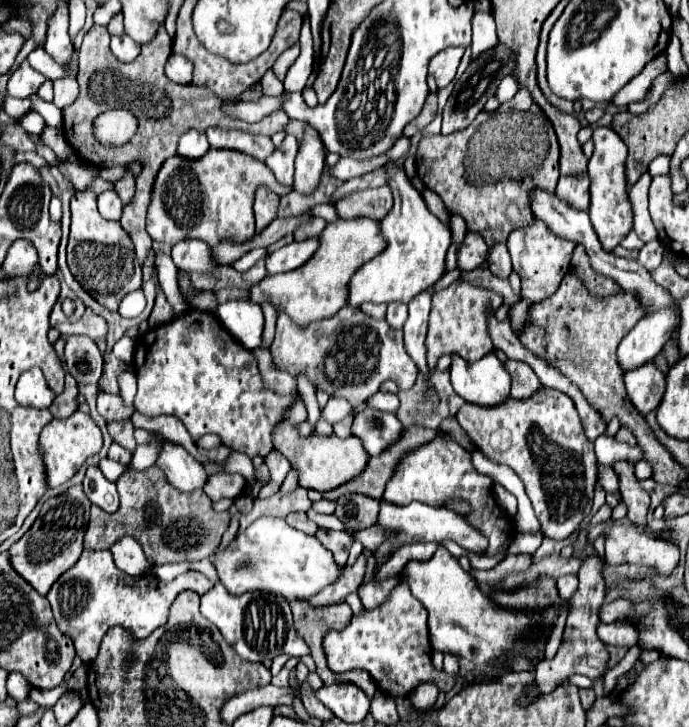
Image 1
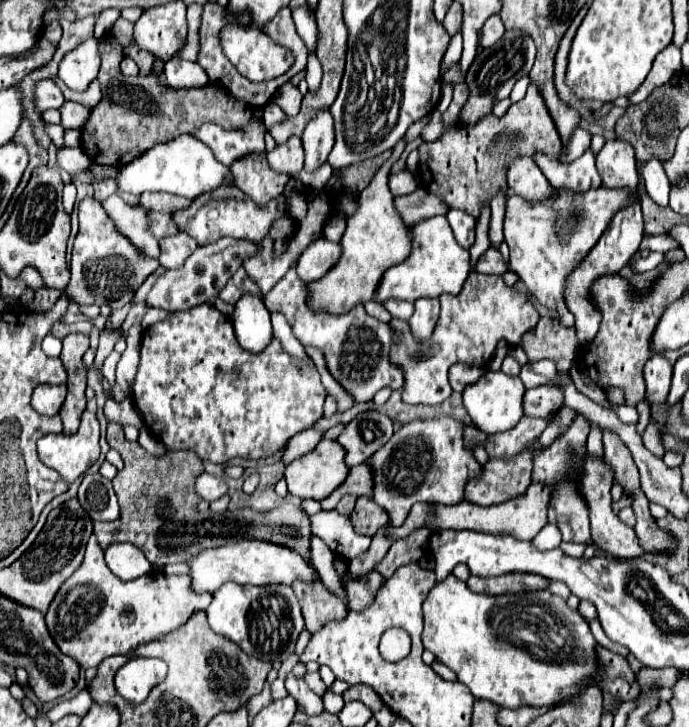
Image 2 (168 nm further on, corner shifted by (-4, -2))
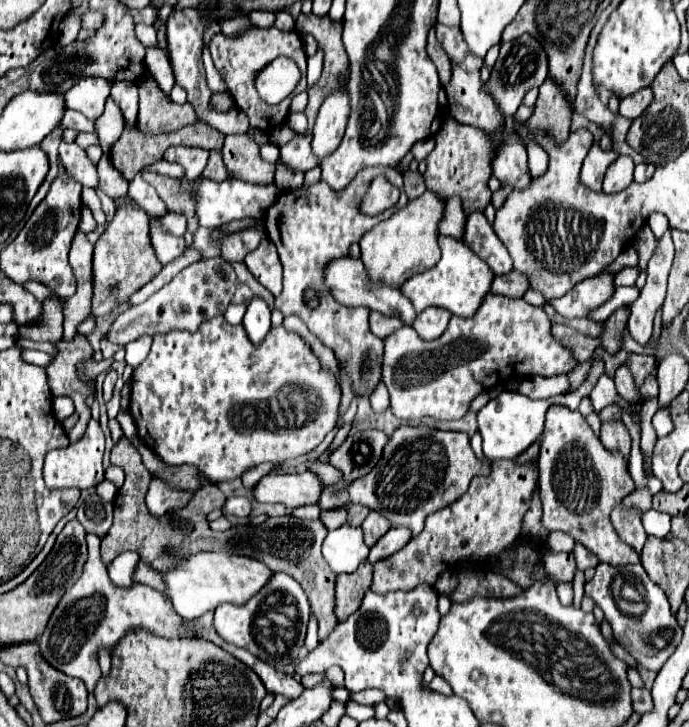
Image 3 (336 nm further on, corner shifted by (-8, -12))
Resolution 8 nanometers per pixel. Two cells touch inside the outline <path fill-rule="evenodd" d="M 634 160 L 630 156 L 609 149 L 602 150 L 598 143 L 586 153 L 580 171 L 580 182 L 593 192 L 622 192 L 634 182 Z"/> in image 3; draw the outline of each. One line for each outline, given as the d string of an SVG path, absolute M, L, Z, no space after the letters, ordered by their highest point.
M598 143L591 146L589 153L586 153L583 165L580 171L580 182L586 188L593 190L593 192L602 192L602 183L607 167L618 158L620 153L609 149L609 151L602 150Z
M619 155L616 160L607 167L602 183L602 191L606 193L622 192L634 182L634 160L630 156Z

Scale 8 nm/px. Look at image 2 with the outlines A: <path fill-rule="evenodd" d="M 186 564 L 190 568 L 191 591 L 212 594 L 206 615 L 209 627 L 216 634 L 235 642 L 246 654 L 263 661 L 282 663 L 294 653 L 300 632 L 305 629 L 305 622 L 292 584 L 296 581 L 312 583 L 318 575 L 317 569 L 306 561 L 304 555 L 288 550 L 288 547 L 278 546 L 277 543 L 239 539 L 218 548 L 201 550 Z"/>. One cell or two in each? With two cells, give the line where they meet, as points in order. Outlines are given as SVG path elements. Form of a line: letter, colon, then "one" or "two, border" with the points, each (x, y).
A: two, border (291, 585), (284, 582), (252, 585), (227, 581), (212, 594)

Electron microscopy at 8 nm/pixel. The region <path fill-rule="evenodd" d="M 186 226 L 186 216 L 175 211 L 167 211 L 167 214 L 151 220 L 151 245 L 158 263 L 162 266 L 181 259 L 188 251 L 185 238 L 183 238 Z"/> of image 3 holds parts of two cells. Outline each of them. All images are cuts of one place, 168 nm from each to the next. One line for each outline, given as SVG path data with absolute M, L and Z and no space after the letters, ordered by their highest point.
M167 211L167 214L158 217L157 221L161 229L170 232L170 234L183 237L186 232L187 220L182 213Z
M157 218L151 220L150 240L155 251L155 257L162 266L181 259L188 251L185 238L162 230Z

